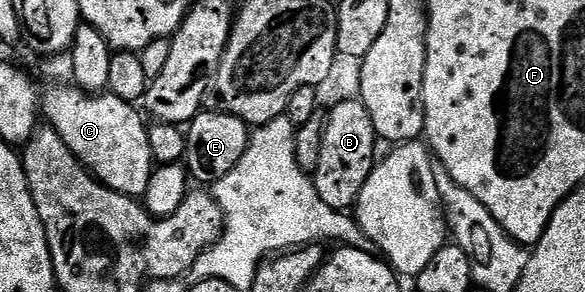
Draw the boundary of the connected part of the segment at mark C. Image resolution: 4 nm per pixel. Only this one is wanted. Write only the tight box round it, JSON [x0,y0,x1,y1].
[45,88,155,199]

